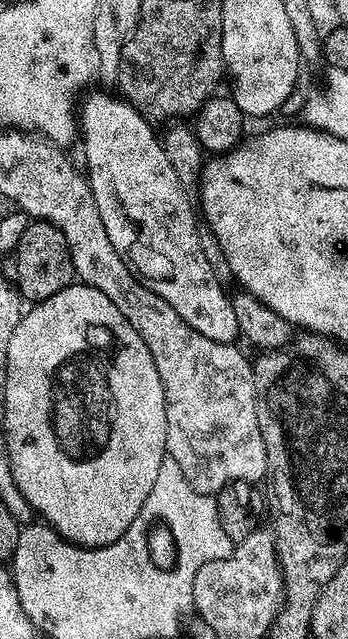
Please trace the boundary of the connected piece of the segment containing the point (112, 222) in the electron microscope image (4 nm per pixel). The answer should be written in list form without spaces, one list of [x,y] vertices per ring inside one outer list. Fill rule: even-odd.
[[[110,90],[94,91],[87,91],[80,100],[80,145],[86,151],[84,175],[96,198],[96,210],[100,210],[100,218],[104,218],[104,230],[108,230],[112,246],[116,246],[126,259],[134,275],[153,292],[160,294],[160,298],[164,298],[164,302],[168,302],[168,306],[172,306],[172,310],[176,310],[176,314],[180,314],[192,330],[204,334],[204,338],[234,344],[240,333],[233,302],[218,281],[219,273],[208,266],[204,250],[200,250],[200,220],[195,205],[194,208],[190,205],[191,193],[182,185],[180,178],[176,178],[176,170],[172,170],[172,162],[168,162],[168,154],[164,154],[162,149],[159,133],[154,133],[150,129],[151,121],[121,95],[113,91],[110,93]]]

